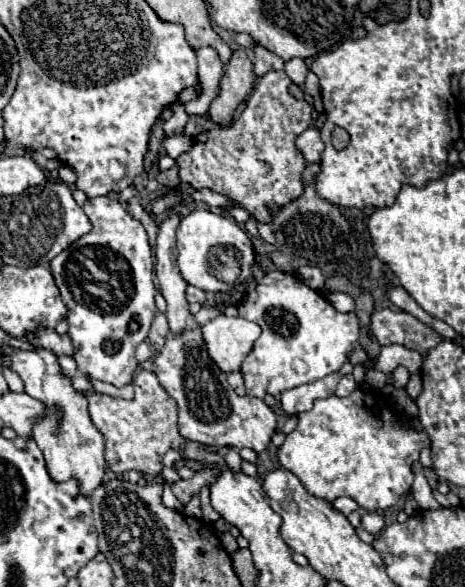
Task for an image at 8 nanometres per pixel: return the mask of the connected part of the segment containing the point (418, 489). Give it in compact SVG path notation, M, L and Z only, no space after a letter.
M417 460L413 464L413 472L415 472L415 480L413 480L413 492L415 492L415 500L419 502L421 510L441 510L443 506L433 498L431 488L427 486L427 480L423 476L423 466Z

